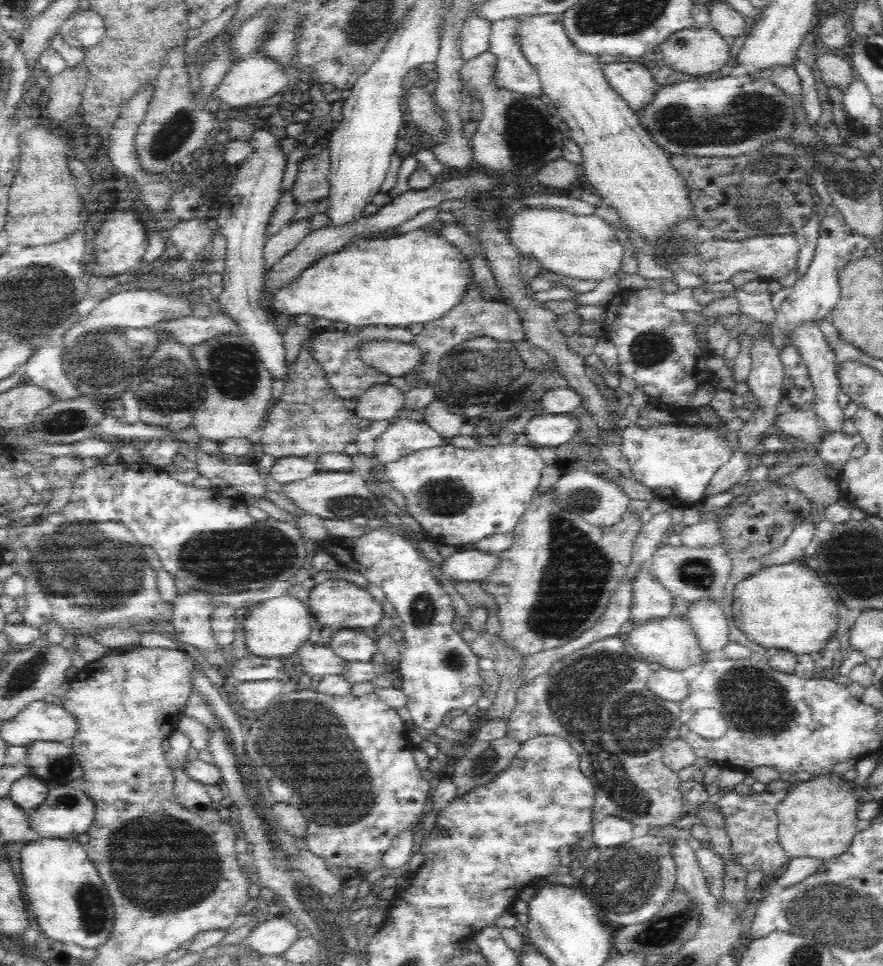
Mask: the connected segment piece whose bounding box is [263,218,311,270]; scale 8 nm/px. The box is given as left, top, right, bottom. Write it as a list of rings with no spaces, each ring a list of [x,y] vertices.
[[[302,218],[298,222],[286,224],[284,228],[280,229],[280,232],[272,234],[272,238],[267,238],[263,248],[266,270],[276,264],[290,250],[295,249],[311,232],[309,228],[309,218]]]

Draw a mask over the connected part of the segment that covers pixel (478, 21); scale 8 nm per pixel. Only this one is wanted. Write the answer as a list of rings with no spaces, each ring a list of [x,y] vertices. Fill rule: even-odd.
[[[476,10],[470,11],[460,29],[460,55],[462,59],[470,60],[489,50],[491,23],[478,15]]]

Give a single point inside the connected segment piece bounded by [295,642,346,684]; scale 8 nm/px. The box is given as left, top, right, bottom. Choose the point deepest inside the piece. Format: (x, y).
(317, 661)

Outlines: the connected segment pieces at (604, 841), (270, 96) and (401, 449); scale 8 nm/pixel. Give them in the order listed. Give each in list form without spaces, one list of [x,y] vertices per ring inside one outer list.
[[[608,816],[600,822],[594,822],[592,838],[594,847],[609,849],[625,845],[633,838],[634,825],[616,816]]]
[[[254,51],[232,63],[215,93],[220,102],[227,103],[232,109],[243,110],[250,106],[273,102],[286,88],[287,83],[286,71],[278,61]]]
[[[400,415],[376,438],[374,457],[386,465],[396,462],[407,454],[418,450],[444,446],[448,444],[431,426],[423,421],[413,421]]]

